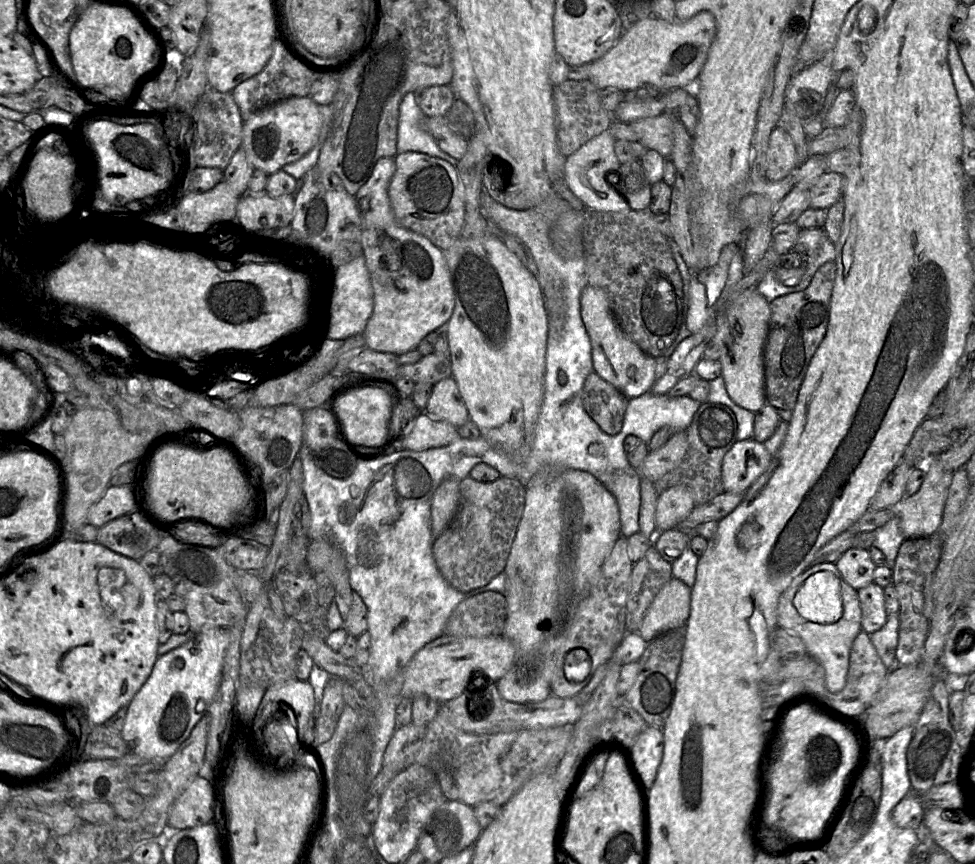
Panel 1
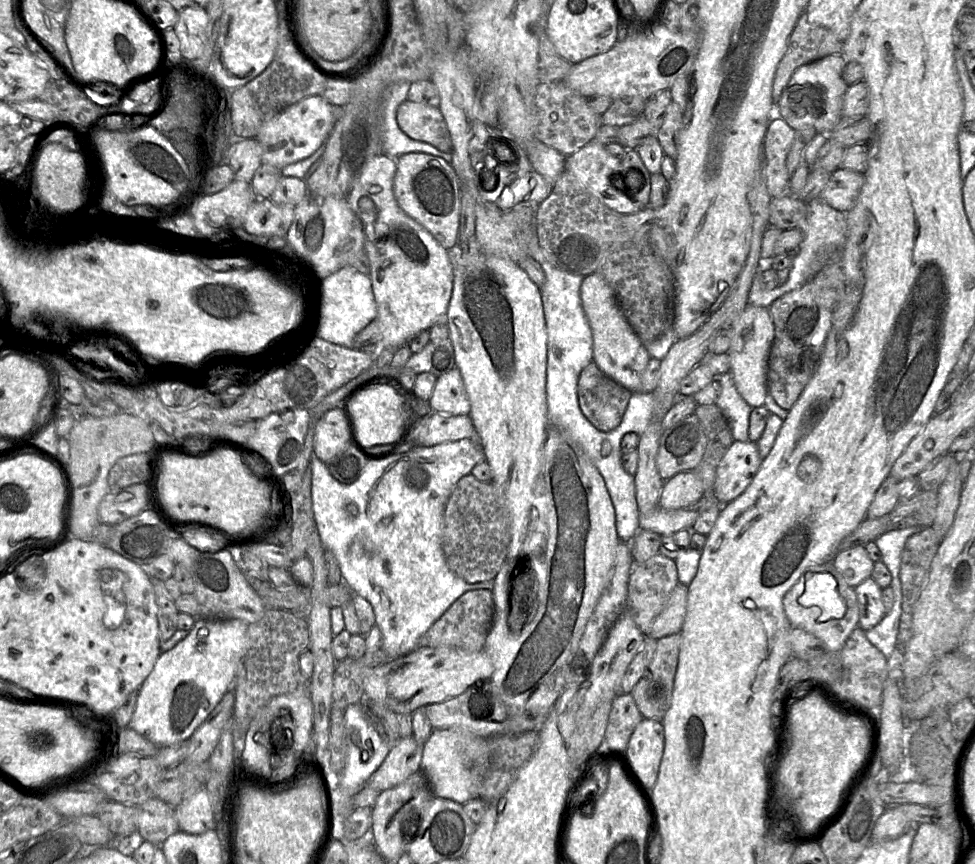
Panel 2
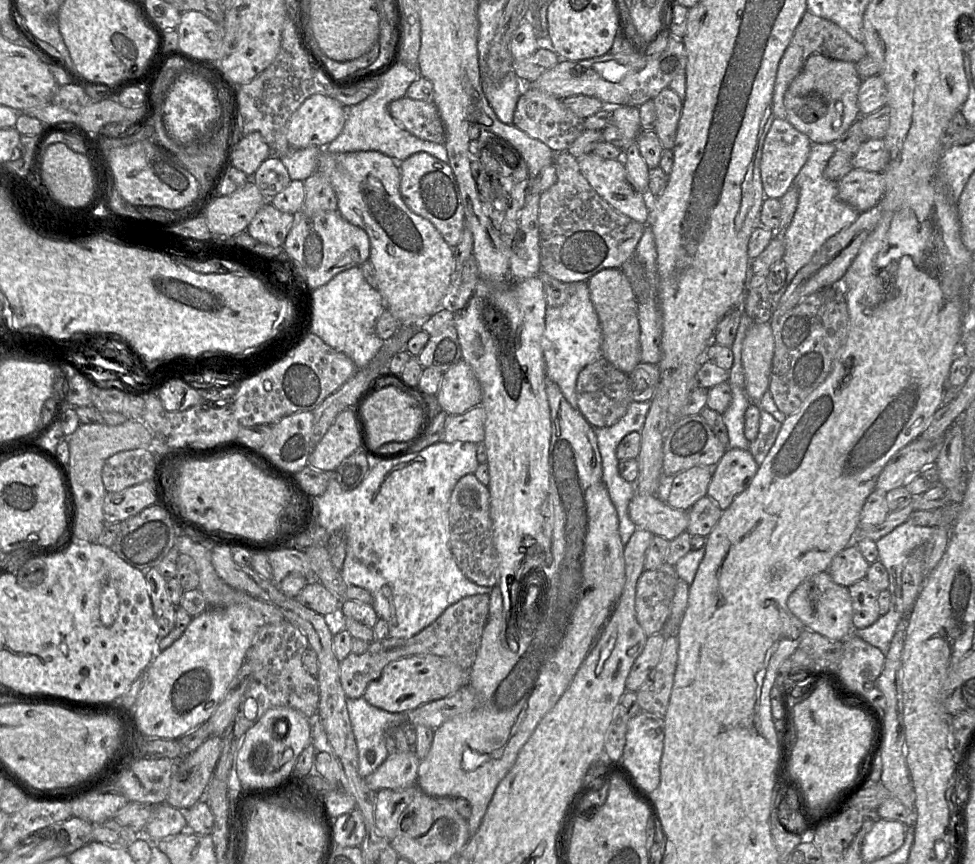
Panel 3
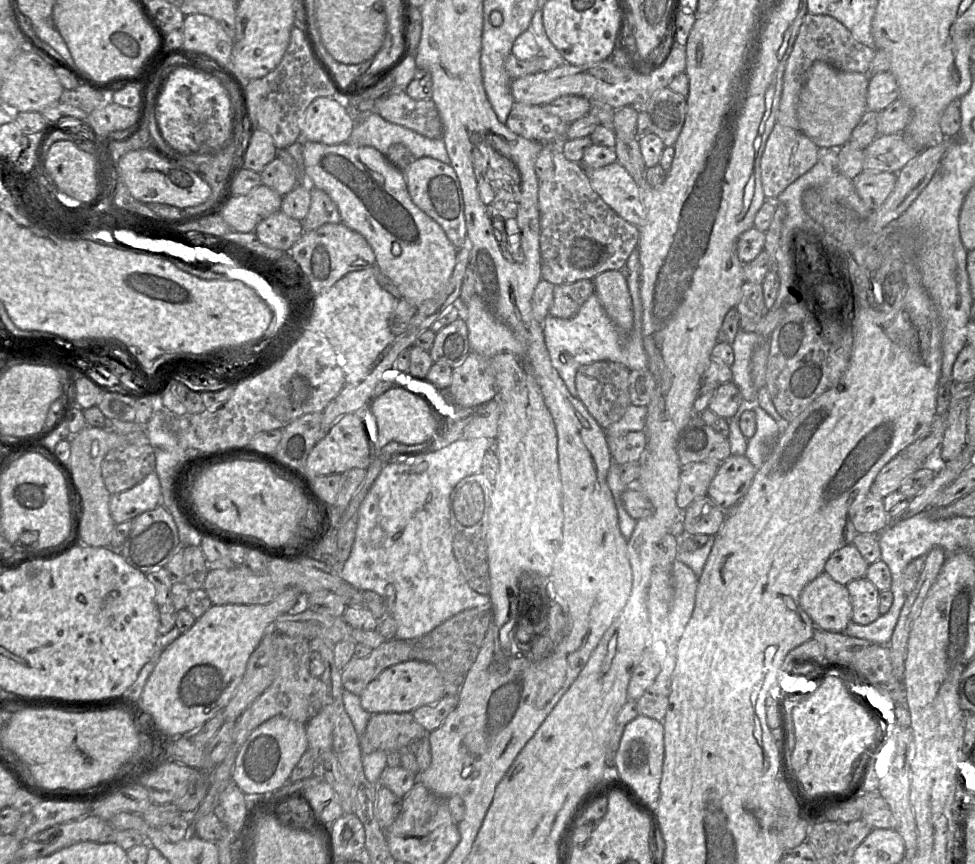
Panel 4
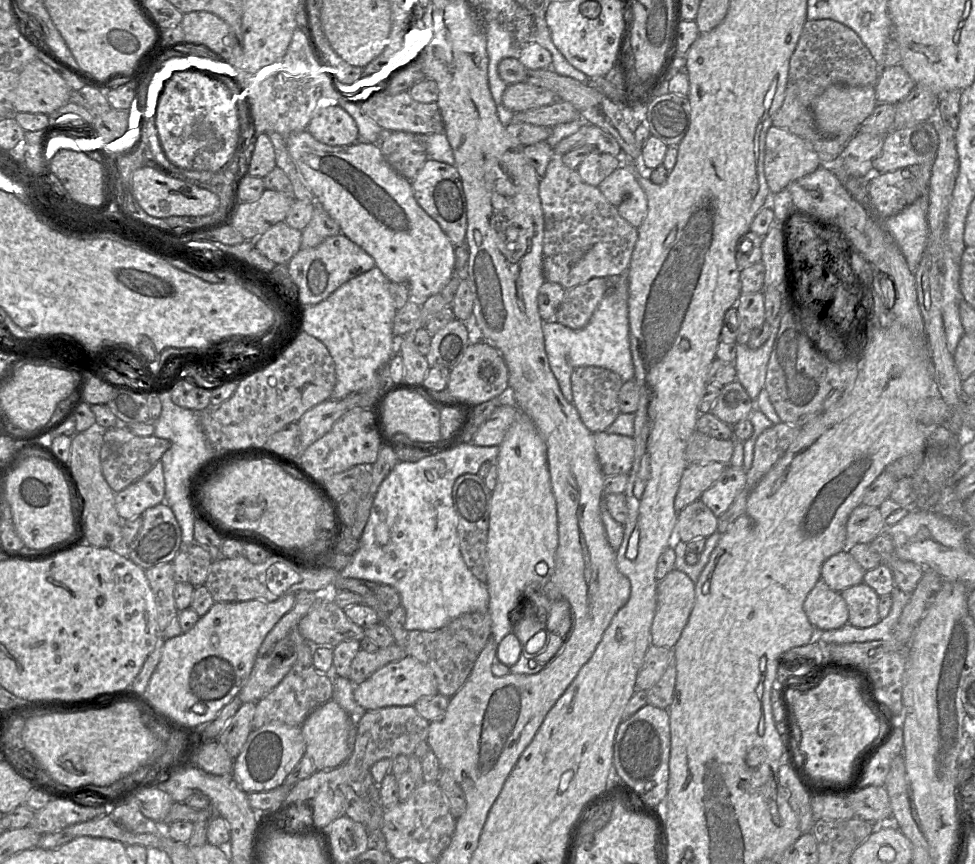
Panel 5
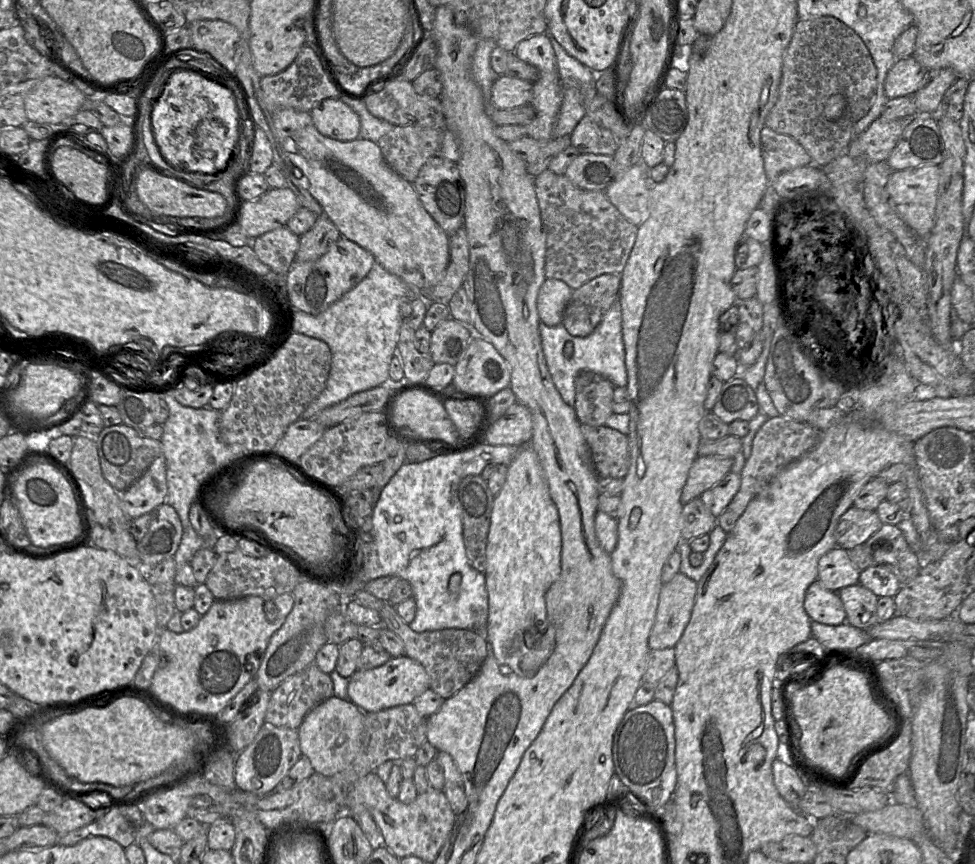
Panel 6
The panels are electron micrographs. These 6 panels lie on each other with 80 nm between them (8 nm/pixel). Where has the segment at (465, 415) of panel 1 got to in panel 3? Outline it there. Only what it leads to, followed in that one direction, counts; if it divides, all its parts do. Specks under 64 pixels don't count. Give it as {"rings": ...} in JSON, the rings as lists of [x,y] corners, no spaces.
{"rings":[[[461,359],[444,372],[436,394],[439,405],[449,415],[459,415],[481,405],[482,389],[472,367]]]}

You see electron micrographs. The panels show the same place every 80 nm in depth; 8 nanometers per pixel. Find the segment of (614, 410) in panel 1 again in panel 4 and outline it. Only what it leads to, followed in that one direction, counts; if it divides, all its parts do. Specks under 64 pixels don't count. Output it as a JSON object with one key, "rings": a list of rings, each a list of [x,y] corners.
{"rings":[[[603,360],[581,366],[575,377],[577,398],[586,407],[590,415],[606,430],[617,422],[630,405],[628,378],[629,369],[621,363]]]}

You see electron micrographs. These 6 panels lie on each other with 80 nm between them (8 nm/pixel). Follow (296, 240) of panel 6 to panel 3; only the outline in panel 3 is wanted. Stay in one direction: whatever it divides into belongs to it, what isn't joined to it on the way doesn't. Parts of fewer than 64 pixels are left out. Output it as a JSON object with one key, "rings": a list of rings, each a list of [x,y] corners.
{"rings":[[[271,202],[257,212],[247,228],[252,238],[272,247],[283,246],[293,227],[294,214],[277,210]]]}

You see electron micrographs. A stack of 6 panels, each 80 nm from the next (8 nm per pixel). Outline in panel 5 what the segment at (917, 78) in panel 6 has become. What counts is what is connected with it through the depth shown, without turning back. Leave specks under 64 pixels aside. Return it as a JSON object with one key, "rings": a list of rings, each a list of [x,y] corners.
{"rings":[[[901,64],[884,68],[875,83],[877,103],[896,104],[916,86]]]}

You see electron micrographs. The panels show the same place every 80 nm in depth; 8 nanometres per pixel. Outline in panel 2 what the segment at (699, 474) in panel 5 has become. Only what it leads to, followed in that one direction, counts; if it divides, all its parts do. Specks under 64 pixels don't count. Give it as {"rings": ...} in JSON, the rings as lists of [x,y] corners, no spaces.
{"rings":[[[682,471],[664,482],[659,506],[667,510],[686,508],[698,502],[706,493],[694,471]]]}

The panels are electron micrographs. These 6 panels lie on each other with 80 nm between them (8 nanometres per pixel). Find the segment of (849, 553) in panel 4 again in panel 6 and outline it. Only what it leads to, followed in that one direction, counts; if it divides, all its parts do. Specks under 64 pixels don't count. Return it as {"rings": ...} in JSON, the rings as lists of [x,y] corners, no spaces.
{"rings":[[[834,547],[818,560],[817,580],[827,590],[840,591],[842,588],[859,583],[860,571],[853,564],[849,551]]]}

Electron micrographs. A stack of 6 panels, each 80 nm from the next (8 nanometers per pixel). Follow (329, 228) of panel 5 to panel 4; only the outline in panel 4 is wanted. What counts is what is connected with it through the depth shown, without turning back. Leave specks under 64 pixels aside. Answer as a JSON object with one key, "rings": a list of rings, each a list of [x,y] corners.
{"rings":[[[309,184],[311,203],[307,216],[302,220],[303,232],[316,230],[324,224],[338,224],[340,215],[336,204],[322,190]]]}

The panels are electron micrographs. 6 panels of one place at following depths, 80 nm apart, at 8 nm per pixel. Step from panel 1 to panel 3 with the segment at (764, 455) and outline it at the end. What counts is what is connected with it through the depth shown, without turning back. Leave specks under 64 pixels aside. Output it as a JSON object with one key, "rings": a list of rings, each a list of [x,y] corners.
{"rings":[[[727,448],[712,468],[707,496],[723,511],[751,483],[759,465],[749,450]]]}

